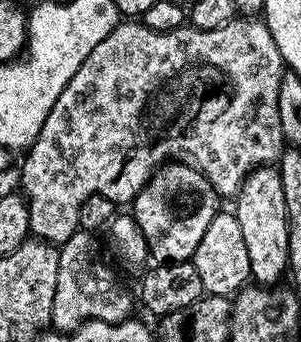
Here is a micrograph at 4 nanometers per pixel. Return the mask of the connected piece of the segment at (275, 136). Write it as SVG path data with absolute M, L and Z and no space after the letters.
M235 19L229 21L224 27L204 31L193 27L173 29L167 33L152 31L141 20L123 20L111 33L96 47L92 47L92 55L80 63L80 71L72 75L68 87L60 91L60 99L48 111L48 119L44 119L44 127L40 127L40 135L33 141L29 149L25 150L22 161L21 192L26 198L26 206L30 212L30 232L39 241L48 241L52 245L61 247L72 234L79 232L78 216L80 203L88 199L93 193L119 195L126 203L133 202L134 197L149 181L150 176L171 159L185 159L194 168L199 169L212 183L218 192L219 198L233 198L244 183L247 173L254 169L270 167L281 158L284 152L284 142L280 131L280 83L284 66L280 47L276 47L276 39L272 39L272 31L268 31L265 20L262 19Z

